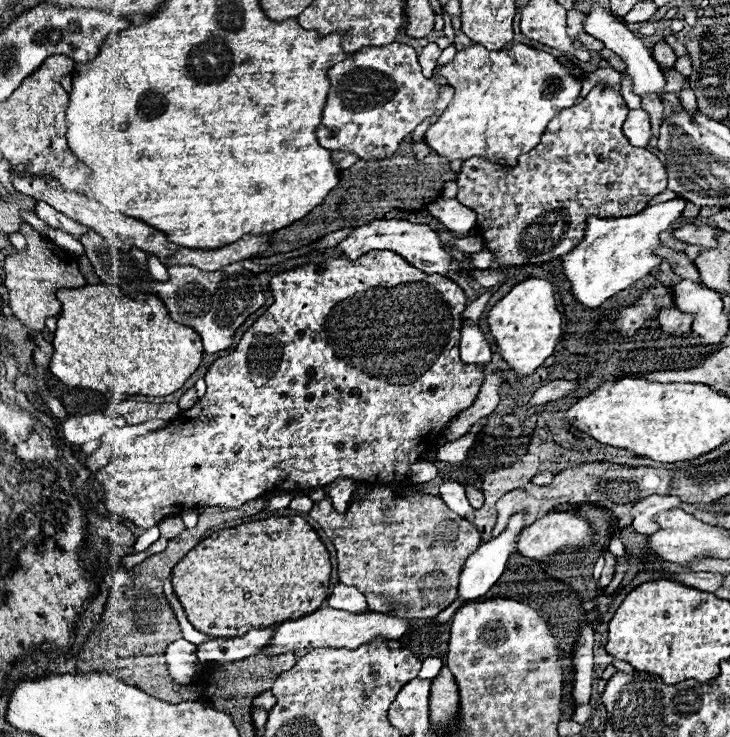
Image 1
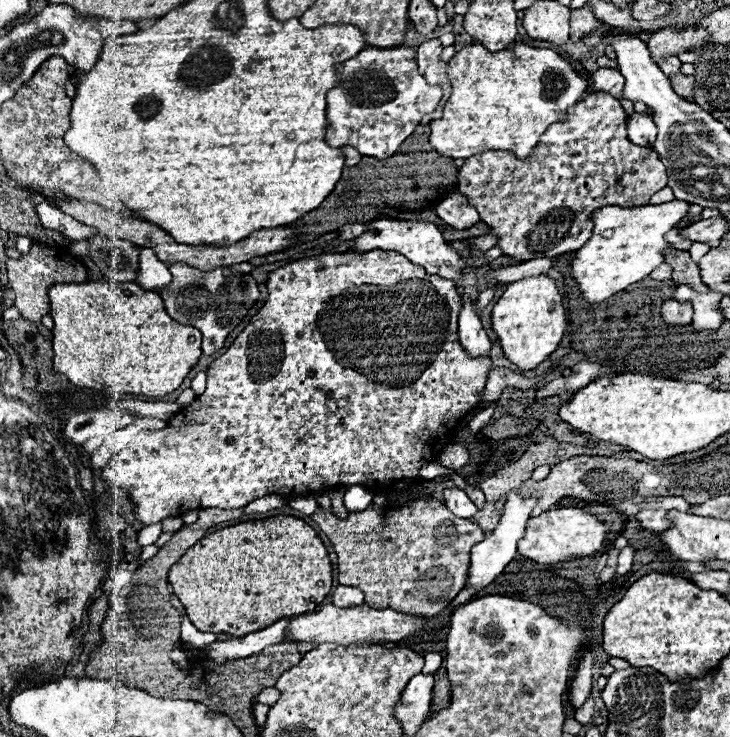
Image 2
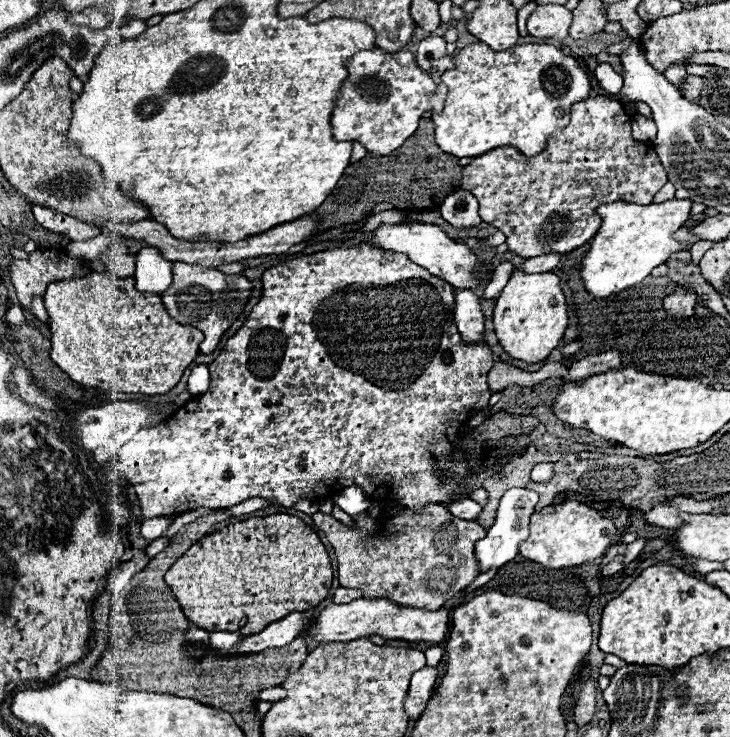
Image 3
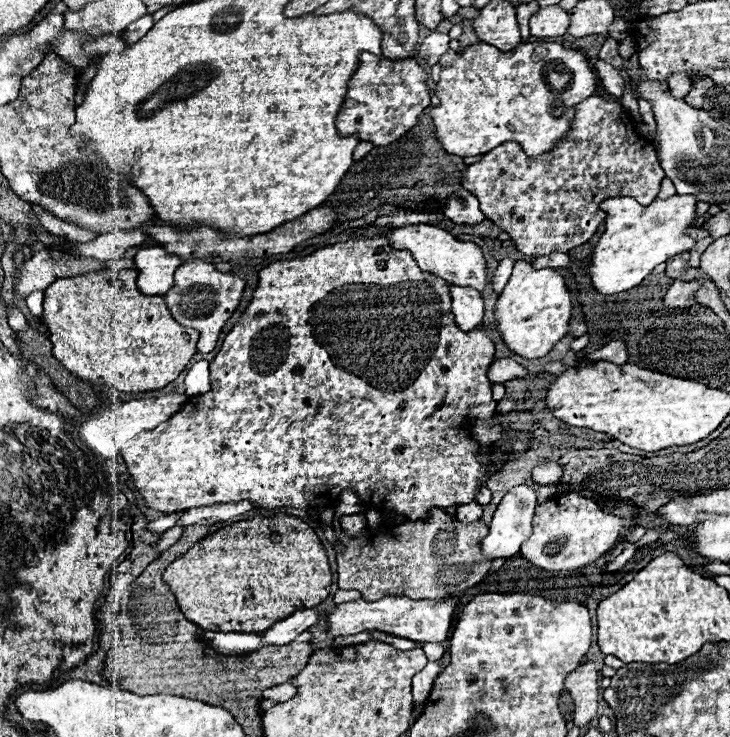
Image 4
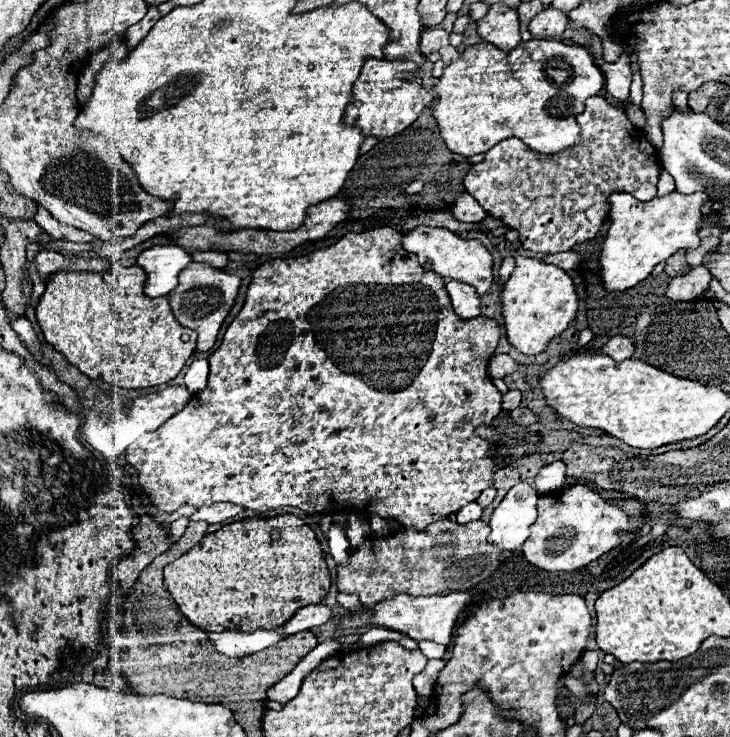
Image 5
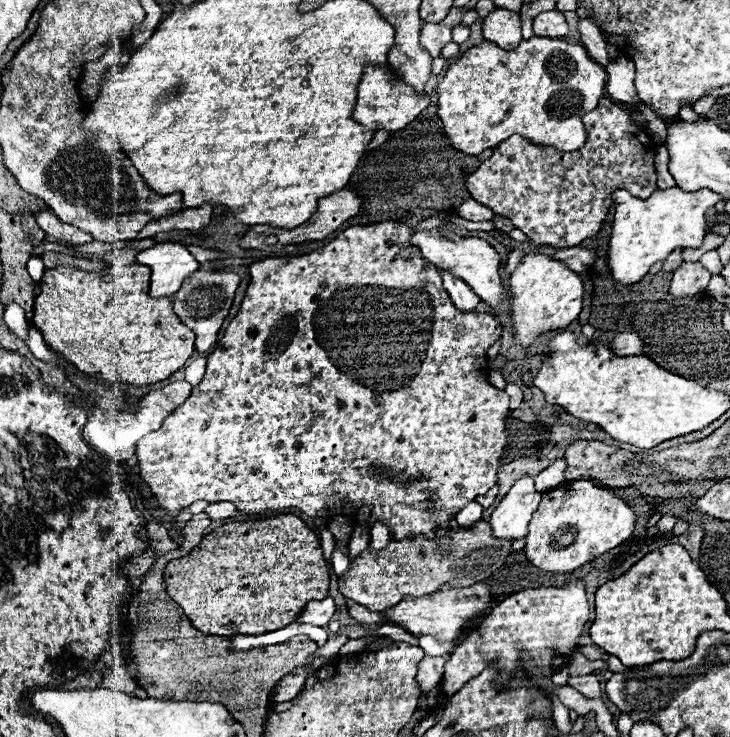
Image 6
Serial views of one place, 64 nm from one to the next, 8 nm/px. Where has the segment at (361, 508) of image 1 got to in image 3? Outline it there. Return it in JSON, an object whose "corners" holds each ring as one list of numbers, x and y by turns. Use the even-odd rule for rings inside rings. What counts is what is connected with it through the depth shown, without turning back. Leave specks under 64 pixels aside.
{"corners":[[432,502,422,510,398,510,392,516,360,512,352,516,352,526,344,526,324,512,316,512,312,520,336,550,340,586,360,588,368,600,388,598,394,604,434,612,478,576,472,548,476,540,486,536,486,530,474,520,452,516,442,504]]}

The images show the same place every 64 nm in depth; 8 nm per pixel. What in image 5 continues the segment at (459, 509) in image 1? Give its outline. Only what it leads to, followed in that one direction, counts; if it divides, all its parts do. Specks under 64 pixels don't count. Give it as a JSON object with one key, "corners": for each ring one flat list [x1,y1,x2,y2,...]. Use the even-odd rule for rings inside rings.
{"corners":[[472,502,472,504,466,504,464,508,460,508,460,512,456,512,456,522,458,524,468,524,468,522,480,520,480,514,482,514,482,506]]}

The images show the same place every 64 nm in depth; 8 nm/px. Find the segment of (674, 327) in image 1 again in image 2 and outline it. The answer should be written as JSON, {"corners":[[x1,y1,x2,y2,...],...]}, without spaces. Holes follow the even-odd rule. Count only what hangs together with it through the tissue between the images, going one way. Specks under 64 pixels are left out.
{"corners":[[666,300,662,304,662,318,668,326,686,326,692,322,692,306,690,304,680,304,676,300]]}

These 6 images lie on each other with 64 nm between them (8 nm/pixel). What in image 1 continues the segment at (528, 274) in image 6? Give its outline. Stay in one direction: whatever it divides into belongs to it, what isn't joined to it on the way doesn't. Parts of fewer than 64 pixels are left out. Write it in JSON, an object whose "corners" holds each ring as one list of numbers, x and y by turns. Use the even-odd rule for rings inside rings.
{"corners":[[542,278,522,280,490,310,488,324,502,360,506,360,518,376,534,374,542,362,552,356,562,334,562,316,556,310,552,284]]}

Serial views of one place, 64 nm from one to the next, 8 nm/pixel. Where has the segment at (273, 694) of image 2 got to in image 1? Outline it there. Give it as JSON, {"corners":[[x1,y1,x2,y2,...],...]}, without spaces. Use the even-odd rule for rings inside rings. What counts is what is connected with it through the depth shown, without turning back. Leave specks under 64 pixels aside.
{"corners":[[268,690,268,692,264,692,264,694,260,694,260,696,256,696,256,698,254,698,252,708,260,708,260,710,272,710,272,708,274,708,274,704,276,704,276,698,274,698,274,696,272,696,272,692]]}

